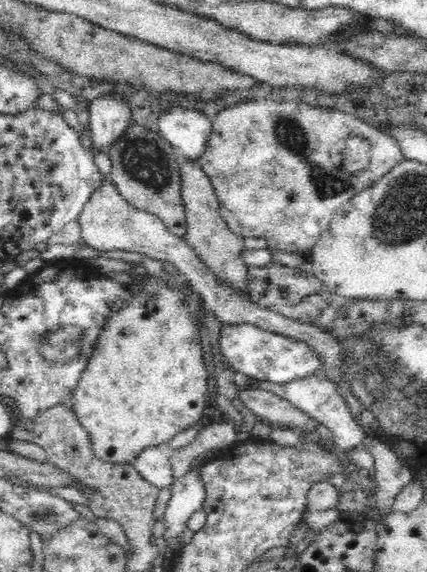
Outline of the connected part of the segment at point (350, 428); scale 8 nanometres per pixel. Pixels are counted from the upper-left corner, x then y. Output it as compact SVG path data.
M324 371L316 372L314 376L310 377L308 382L296 382L291 385L260 381L258 384L246 387L257 387L260 390L265 390L280 398L289 400L301 411L307 412L308 415L316 419L319 424L326 426L326 428L333 433L334 444L346 450L352 450L353 448L362 446L362 442L366 434L368 434L367 429L363 427L356 416L351 413L350 405L348 405L346 397L340 393L338 383L326 376Z

